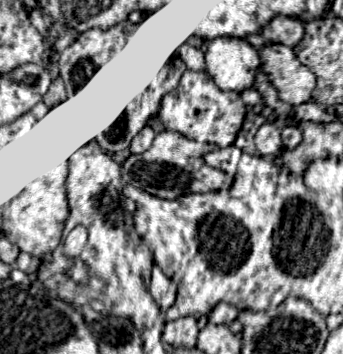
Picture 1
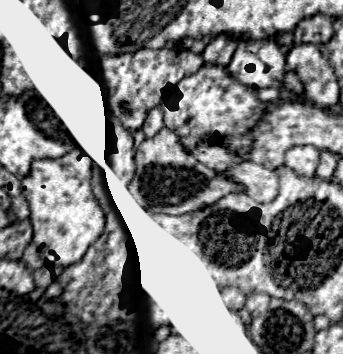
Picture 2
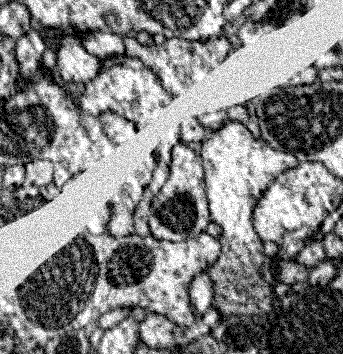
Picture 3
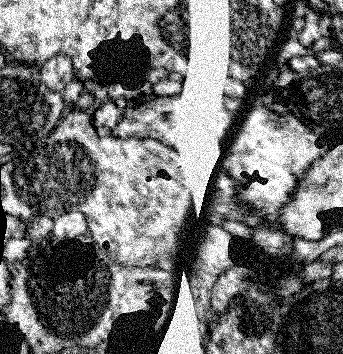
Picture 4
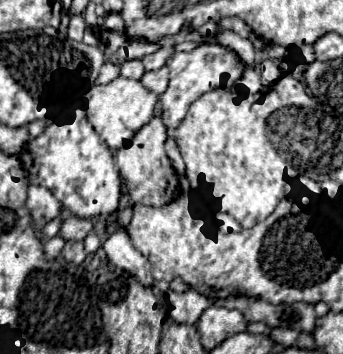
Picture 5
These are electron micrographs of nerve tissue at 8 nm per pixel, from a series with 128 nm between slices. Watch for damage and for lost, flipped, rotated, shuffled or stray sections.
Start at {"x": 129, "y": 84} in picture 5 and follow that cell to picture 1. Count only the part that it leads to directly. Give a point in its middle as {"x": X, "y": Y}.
{"x": 119, "y": 271}

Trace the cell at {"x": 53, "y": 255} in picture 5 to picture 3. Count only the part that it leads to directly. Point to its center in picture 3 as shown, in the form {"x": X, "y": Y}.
{"x": 319, "y": 277}

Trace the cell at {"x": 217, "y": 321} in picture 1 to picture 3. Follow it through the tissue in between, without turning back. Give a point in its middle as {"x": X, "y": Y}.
{"x": 112, "y": 318}

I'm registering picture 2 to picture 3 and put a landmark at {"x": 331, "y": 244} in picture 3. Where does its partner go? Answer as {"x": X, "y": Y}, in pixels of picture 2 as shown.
{"x": 24, "y": 242}

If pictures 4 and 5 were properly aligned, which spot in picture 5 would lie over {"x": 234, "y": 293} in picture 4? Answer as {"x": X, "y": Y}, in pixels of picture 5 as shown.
{"x": 135, "y": 270}

